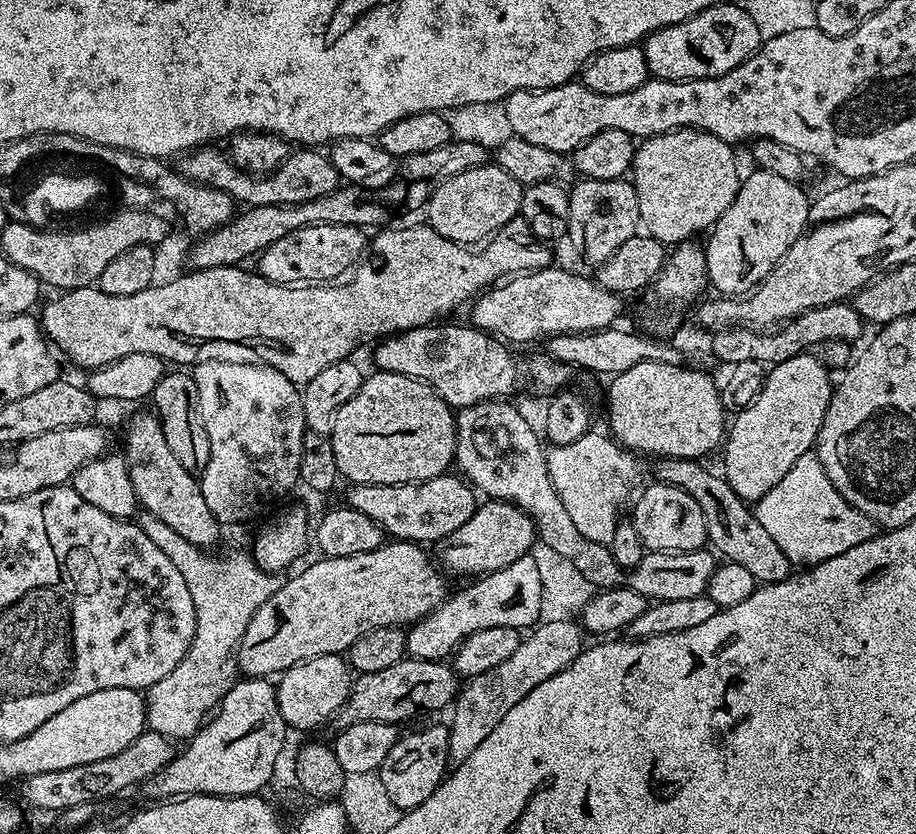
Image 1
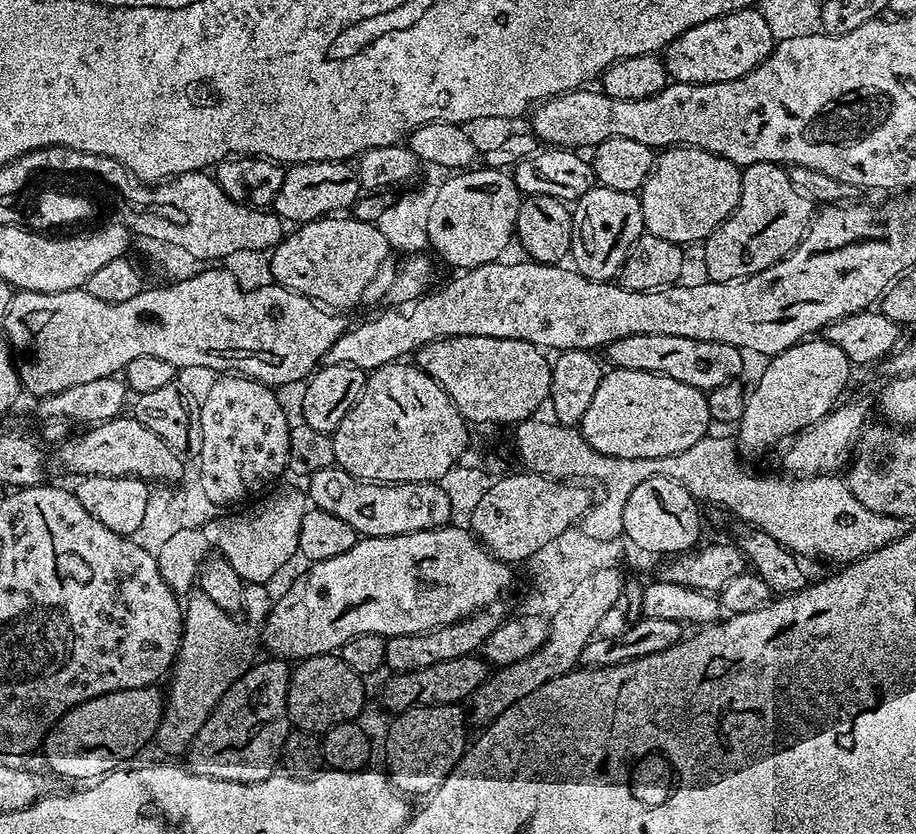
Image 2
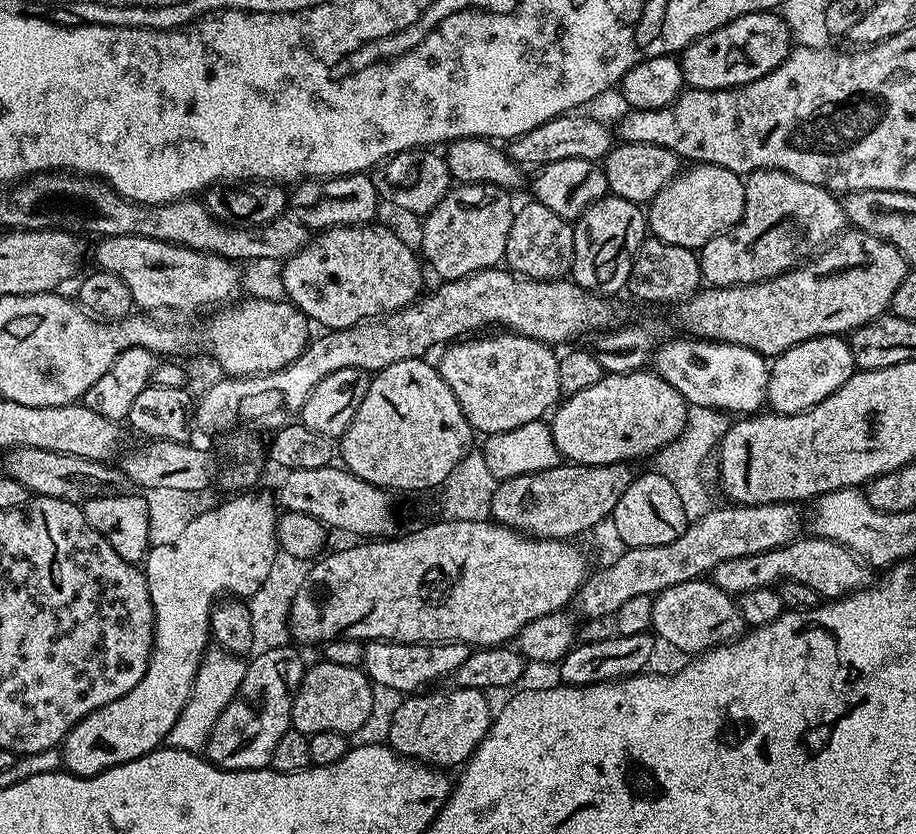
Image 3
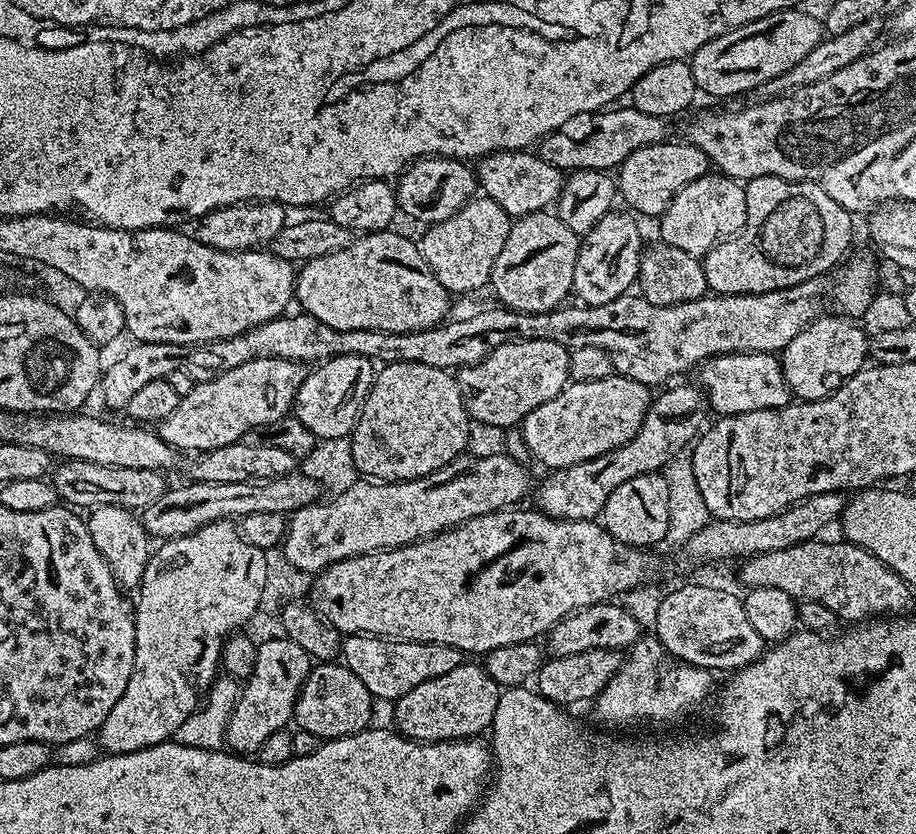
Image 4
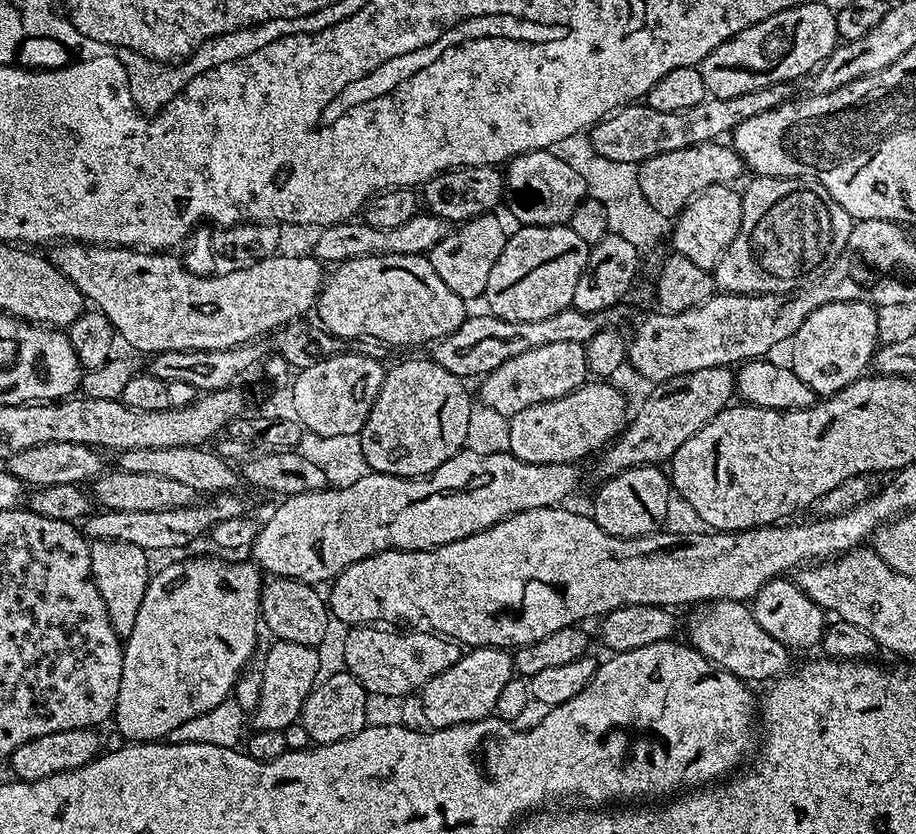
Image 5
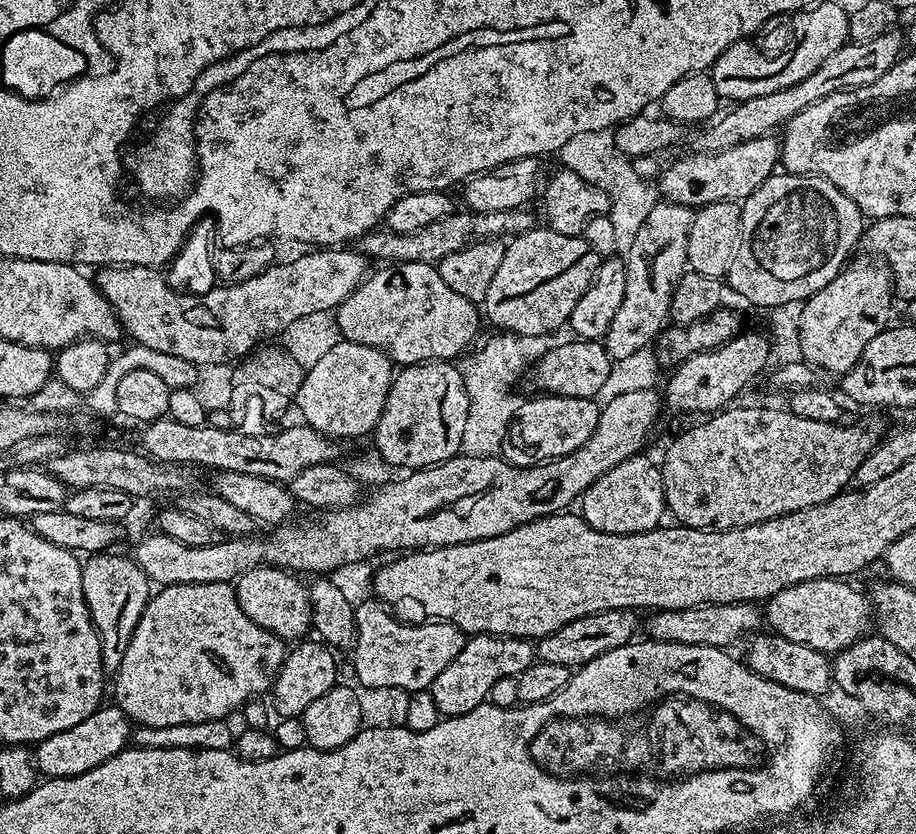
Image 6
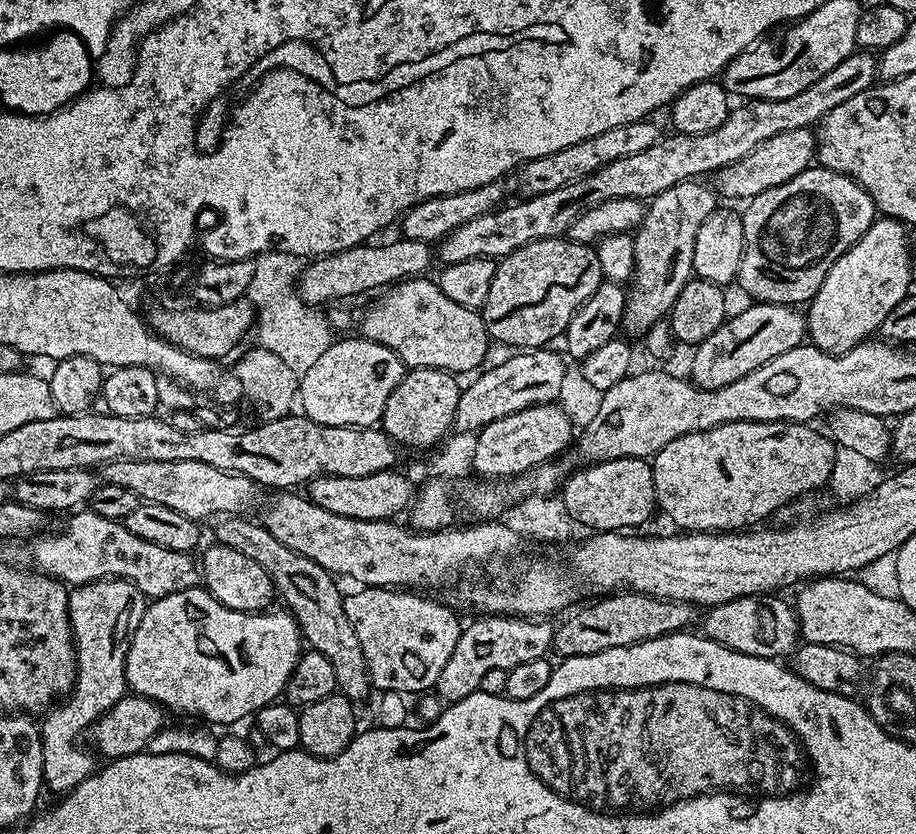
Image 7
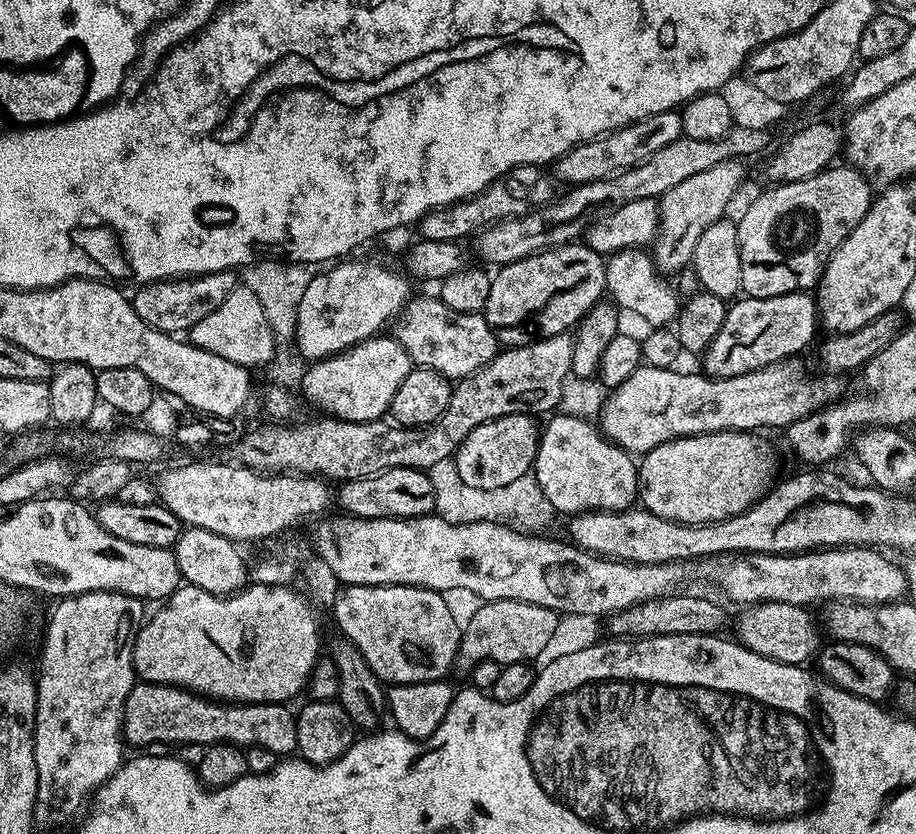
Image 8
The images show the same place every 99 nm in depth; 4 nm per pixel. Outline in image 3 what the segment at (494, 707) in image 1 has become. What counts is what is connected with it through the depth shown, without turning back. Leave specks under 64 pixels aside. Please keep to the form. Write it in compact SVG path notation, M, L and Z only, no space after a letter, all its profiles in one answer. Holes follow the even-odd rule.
M795 503L745 504L743 506L713 507L704 516L693 519L674 542L662 546L628 548L620 558L605 563L593 571L576 593L579 615L608 616L620 611L622 602L638 598L638 594L655 597L656 593L678 582L690 582L707 577L718 562L742 558L746 554L762 554L766 550L785 548L801 535L800 512Z

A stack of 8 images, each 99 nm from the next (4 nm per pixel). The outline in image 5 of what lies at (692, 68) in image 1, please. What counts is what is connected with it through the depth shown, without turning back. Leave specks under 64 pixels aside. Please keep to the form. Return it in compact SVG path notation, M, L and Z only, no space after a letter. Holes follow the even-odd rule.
M802 2L742 30L737 36L731 36L729 40L722 42L722 46L710 50L710 54L706 54L706 58L698 67L708 96L716 96L720 100L734 98L734 94L746 94L750 90L758 90L762 86L771 84L796 82L799 81L799 76L807 77L815 73L820 63L835 50L837 43L836 13L829 10L822 2L816 4Z

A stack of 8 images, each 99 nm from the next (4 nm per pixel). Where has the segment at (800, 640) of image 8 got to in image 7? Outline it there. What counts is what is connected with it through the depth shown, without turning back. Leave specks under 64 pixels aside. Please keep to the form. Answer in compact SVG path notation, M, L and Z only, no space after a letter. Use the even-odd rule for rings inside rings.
M776 594L743 596L742 598L734 598L725 604L711 605L711 607L705 611L708 613L706 613L705 616L703 613L702 616L702 624L704 620L702 635L708 640L718 642L722 646L726 646L730 650L741 652L742 654L761 656L767 660L787 657L789 654L795 652L798 647L798 641L801 639L800 624L796 620L795 607L793 607L789 601L787 604L786 601L779 600L778 597L779 595Z

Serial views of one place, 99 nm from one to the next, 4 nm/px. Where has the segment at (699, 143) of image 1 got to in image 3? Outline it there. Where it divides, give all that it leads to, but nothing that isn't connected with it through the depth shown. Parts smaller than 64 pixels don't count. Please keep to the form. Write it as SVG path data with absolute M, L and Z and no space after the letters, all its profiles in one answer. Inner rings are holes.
M693 163L692 168L681 171L665 186L658 195L650 201L646 208L646 228L655 239L670 242L674 246L699 250L704 247L710 238L720 232L733 228L744 213L744 180L741 173L731 172L717 164Z

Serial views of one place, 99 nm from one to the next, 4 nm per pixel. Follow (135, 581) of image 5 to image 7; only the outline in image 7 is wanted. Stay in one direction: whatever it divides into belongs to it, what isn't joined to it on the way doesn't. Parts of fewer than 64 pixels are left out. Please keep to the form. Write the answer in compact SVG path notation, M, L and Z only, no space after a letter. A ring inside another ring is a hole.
M115 578L95 580L89 584L75 585L69 591L68 613L72 623L72 639L76 641L76 684L66 698L43 713L38 724L40 741L44 743L44 782L47 791L60 792L56 794L70 793L81 787L84 781L97 771L97 757L87 747L84 749L80 745L80 735L83 732L85 735L91 729L92 723L102 714L106 714L106 710L110 710L110 706L114 706L129 691L126 678L126 654L145 607L145 596L131 580Z

